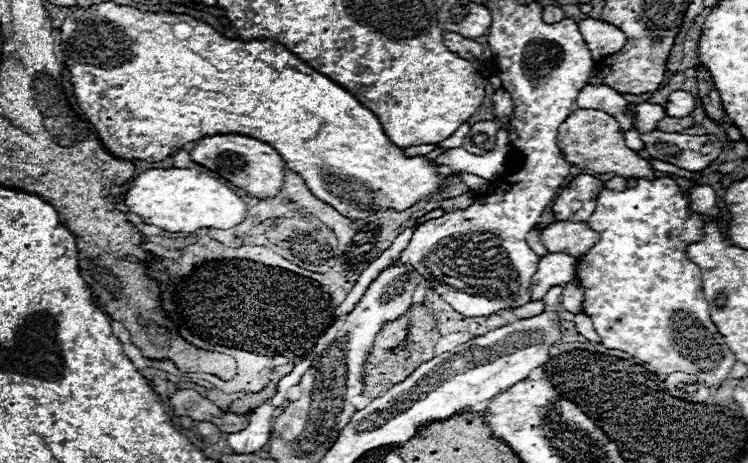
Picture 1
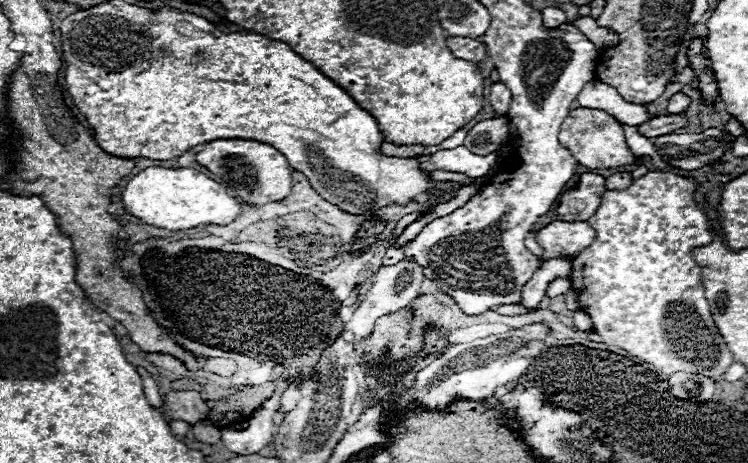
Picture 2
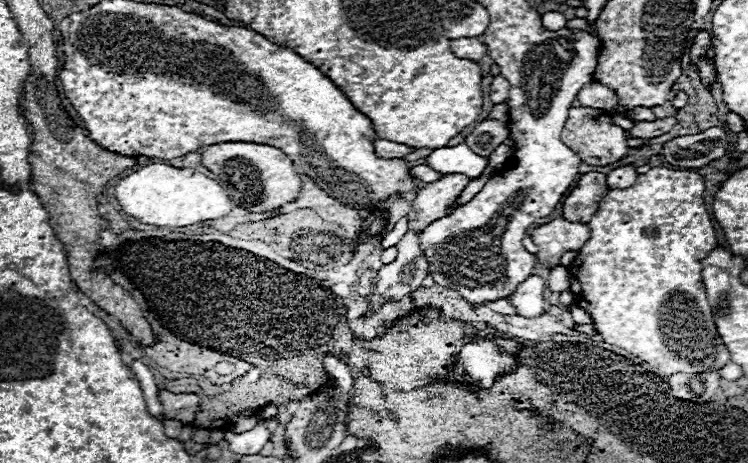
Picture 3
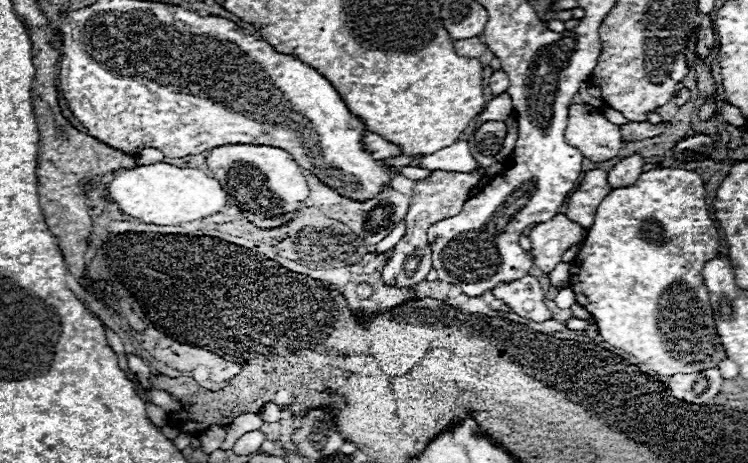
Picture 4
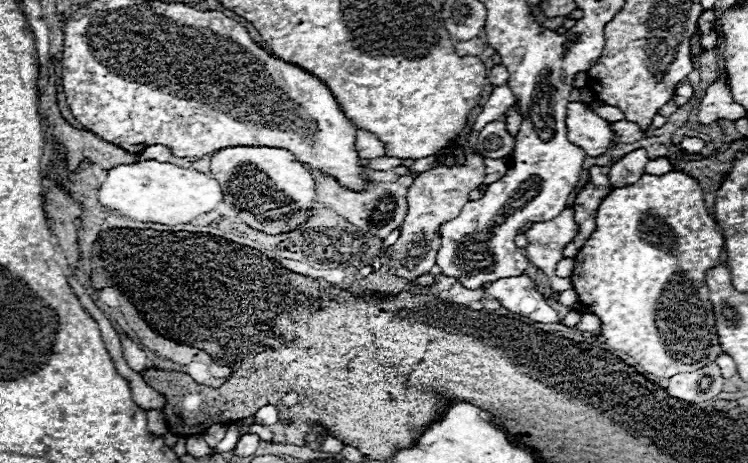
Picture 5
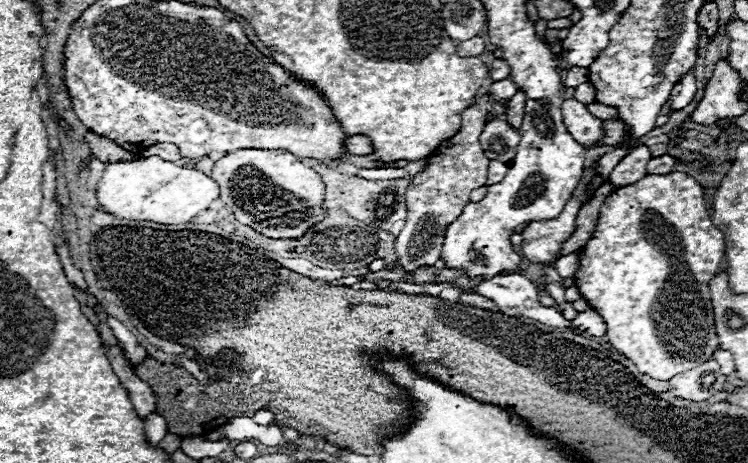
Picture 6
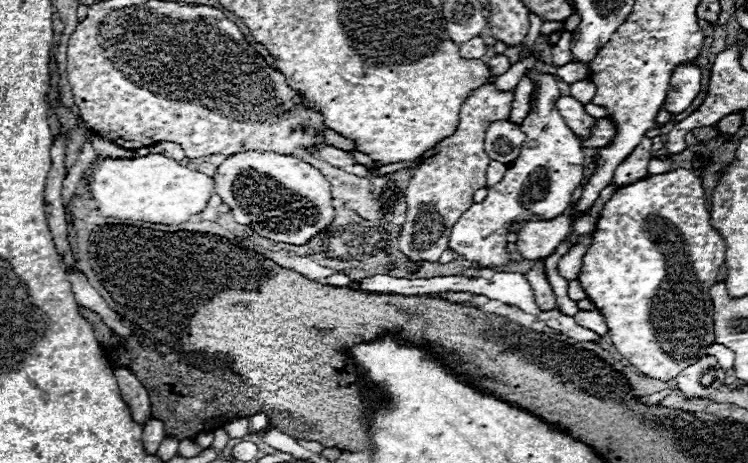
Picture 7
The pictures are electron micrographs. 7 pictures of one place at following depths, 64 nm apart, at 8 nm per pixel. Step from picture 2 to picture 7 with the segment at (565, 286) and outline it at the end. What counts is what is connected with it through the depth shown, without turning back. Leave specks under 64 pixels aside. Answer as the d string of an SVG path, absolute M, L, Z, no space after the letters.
M584 234L584 238L580 238L580 242L576 246L572 246L572 250L568 250L568 254L564 254L564 258L560 258L558 262L558 274L566 280L576 280L578 272L582 268L582 258L588 250L588 246L592 244L594 234Z

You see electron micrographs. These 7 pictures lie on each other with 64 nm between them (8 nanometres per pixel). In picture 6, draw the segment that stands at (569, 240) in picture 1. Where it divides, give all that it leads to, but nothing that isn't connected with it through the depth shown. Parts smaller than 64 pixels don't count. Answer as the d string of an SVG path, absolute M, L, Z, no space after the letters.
M570 198L568 206L558 218L552 218L548 222L532 222L522 232L522 256L526 256L528 262L544 264L558 256L560 244L572 236L576 230L576 216L582 202L578 198Z

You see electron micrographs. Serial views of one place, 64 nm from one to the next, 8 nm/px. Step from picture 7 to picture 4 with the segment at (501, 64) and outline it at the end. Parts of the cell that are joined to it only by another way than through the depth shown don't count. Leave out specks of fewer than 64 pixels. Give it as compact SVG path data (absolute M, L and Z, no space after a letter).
M496 70L488 80L490 80L490 88L492 88L492 94L494 94L494 96L498 96L498 94L506 92L506 90L508 90L508 86L510 86L508 76L506 76L502 70Z

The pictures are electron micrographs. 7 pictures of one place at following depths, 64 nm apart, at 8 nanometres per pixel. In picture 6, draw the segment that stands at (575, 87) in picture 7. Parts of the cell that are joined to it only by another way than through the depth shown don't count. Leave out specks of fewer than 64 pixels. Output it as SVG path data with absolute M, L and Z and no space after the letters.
M590 82L578 84L574 88L574 98L583 104L591 104L595 101L596 90Z

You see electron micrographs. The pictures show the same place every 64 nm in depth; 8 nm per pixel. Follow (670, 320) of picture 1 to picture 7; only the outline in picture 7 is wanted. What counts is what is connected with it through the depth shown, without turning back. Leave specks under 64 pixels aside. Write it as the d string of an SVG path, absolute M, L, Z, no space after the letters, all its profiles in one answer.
M678 168L618 188L596 222L594 242L584 254L578 282L604 316L614 348L640 374L668 382L706 356L706 348L714 342L710 288L724 264L724 252L722 236L710 226L702 180L694 172Z

